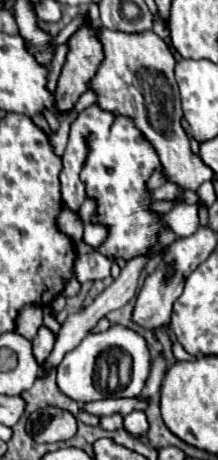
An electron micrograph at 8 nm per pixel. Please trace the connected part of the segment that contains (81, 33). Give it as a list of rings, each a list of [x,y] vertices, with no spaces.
[[[87,23],[69,39],[69,47],[55,91],[55,113],[73,111],[77,99],[87,91],[87,81],[95,75],[95,69],[103,59],[103,49]]]

